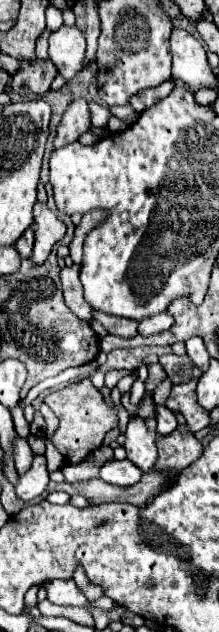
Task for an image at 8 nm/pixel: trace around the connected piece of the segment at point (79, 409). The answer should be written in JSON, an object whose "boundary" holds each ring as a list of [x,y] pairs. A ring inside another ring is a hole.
{"boundary":[[[81,380],[81,382],[73,382],[63,390],[51,392],[49,396],[45,396],[43,400],[59,418],[59,426],[51,438],[53,446],[63,454],[63,458],[69,464],[79,464],[83,462],[91,452],[95,452],[101,442],[103,436],[113,430],[119,428],[119,406],[115,404],[113,408],[107,406],[107,402],[103,400],[101,392],[91,384],[91,380]]]}

